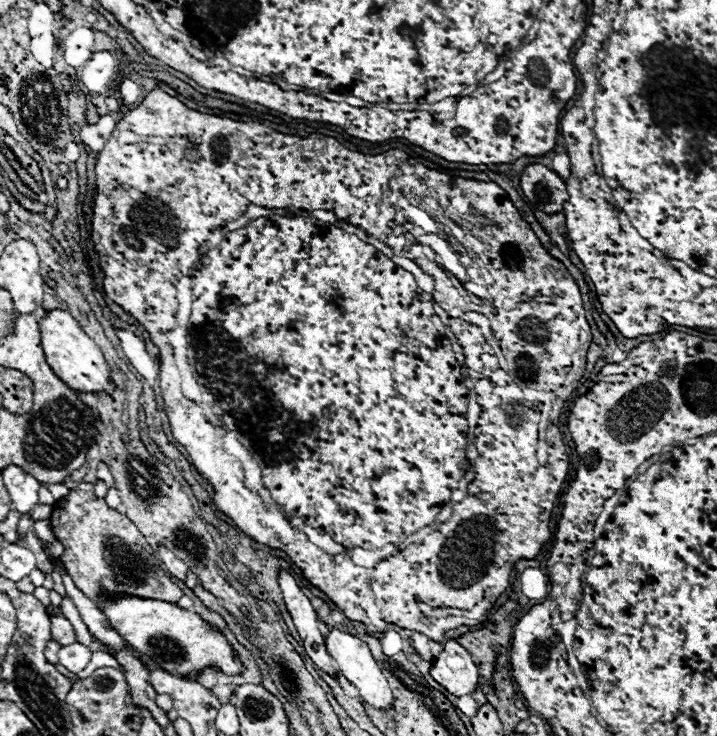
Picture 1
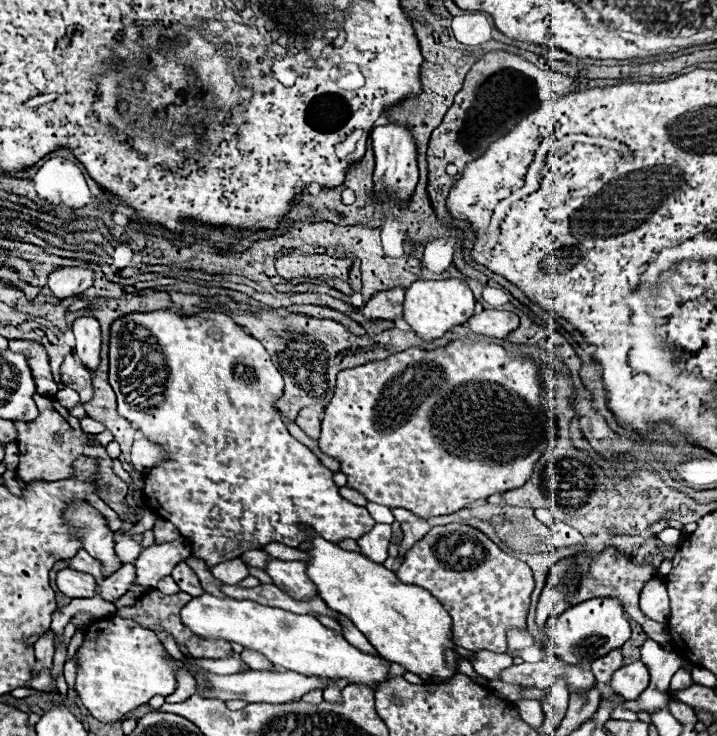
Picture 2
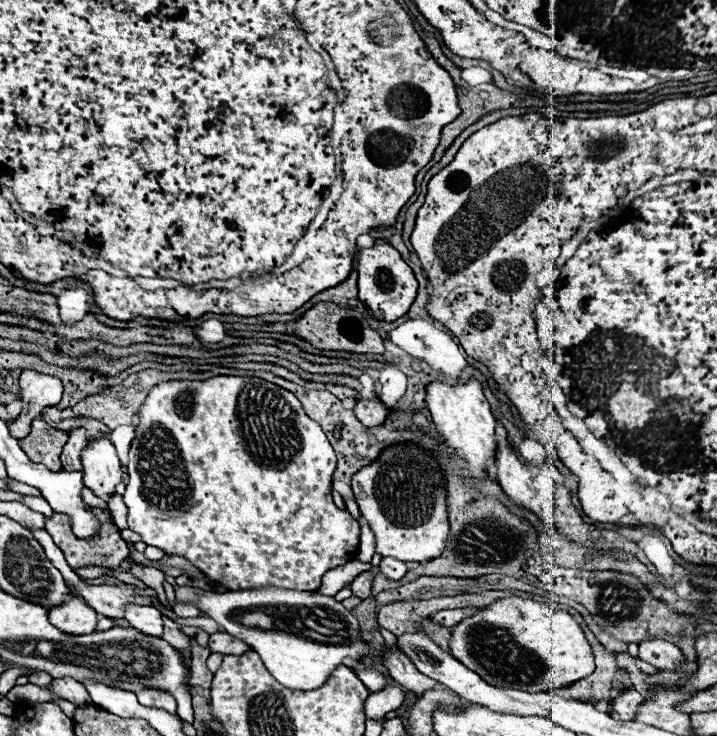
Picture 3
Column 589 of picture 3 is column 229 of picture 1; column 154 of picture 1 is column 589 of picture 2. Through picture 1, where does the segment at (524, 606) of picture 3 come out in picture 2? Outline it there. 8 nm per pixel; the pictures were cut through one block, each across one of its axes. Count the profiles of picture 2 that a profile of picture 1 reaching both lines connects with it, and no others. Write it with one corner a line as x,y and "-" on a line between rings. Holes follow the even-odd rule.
592,598
582,604
576,604
562,612
560,616
552,618
548,622
548,644
544,650
548,654
554,654
560,662
576,666
582,660
596,660
600,656
606,656
608,652
620,648
630,638
630,624
624,618
624,610
620,608
618,600
612,598

